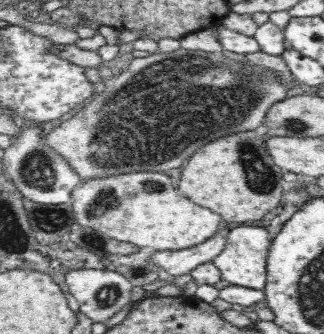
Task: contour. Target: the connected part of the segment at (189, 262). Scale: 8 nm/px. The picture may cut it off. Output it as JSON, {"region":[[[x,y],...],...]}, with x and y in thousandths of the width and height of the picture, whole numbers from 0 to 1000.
{"region":[[[691,671],[676,692],[657,701],[657,710],[623,731],[577,746],[481,751],[460,772],[485,790],[485,799],[500,799],[540,829],[571,823],[571,817],[583,820],[611,793],[654,784],[694,746],[704,692],[707,686]]]}

